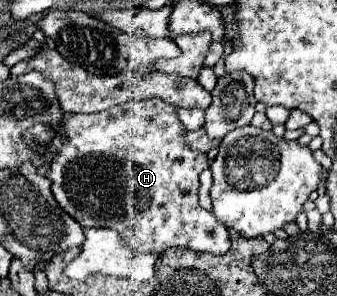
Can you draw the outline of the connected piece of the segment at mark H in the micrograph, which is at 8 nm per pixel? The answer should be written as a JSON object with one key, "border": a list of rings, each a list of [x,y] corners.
{"border":[[[136,75],[132,81],[130,89],[124,89],[124,93],[130,91],[130,101],[100,113],[70,115],[58,135],[48,143],[52,163],[46,177],[52,181],[54,199],[82,227],[116,229],[122,239],[140,253],[162,253],[170,247],[188,247],[192,251],[224,255],[230,247],[228,229],[216,215],[202,209],[198,203],[198,177],[208,167],[208,157],[184,145],[182,135],[186,129],[178,123],[176,107],[170,107],[170,103],[164,103],[162,99],[142,99],[142,77]]]}

